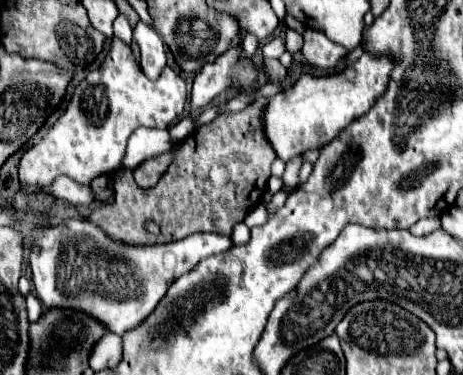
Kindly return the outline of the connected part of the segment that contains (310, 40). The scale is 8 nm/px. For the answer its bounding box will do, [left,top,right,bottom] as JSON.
[301,29,347,69]

